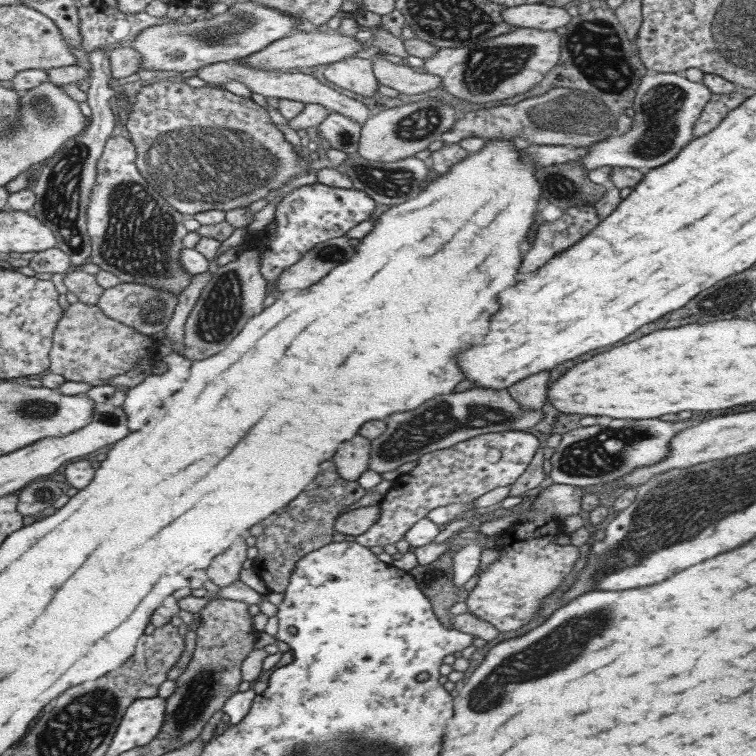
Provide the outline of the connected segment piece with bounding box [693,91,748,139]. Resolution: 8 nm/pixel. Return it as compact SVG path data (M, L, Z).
M737 91L730 94L713 93L712 98L706 103L704 110L693 126L693 138L700 138L702 135L714 130L720 124L720 121L731 110L738 108L746 98L748 97Z

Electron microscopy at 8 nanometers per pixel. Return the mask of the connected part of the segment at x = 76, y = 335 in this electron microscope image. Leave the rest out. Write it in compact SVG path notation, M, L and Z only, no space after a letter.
M78 300L71 301L71 305L63 310L63 315L58 320L53 334L53 345L49 352L51 360L49 371L58 375L63 380L72 382L86 382L92 387L107 384L110 378L120 376L132 370L142 358L152 358L152 365L157 361L155 354L159 352L159 344L151 335L138 332L131 326L112 320L104 314L104 311L96 304L83 303Z

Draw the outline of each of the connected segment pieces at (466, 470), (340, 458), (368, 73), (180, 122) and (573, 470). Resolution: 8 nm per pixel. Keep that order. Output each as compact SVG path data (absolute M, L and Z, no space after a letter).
M530 431L490 432L420 456L414 470L393 480L392 488L380 502L379 517L364 534L356 536L356 542L368 548L394 544L439 506L471 502L497 487L510 487L530 466L538 448L540 440Z
M356 435L338 445L338 450L331 459L338 474L350 482L357 481L366 470L369 470L371 441Z
M348 57L338 62L328 63L325 76L336 86L352 91L360 96L378 96L379 83L373 71L373 62L360 57Z
M164 80L144 87L135 96L136 102L129 113L126 128L137 152L137 169L172 208L185 216L248 207L252 202L265 198L270 190L280 189L291 182L309 166L306 158L299 158L294 146L272 123L267 109L252 99L228 92L223 86L211 87L209 84L203 88L192 88Z
M604 418L598 424L586 426L586 428L577 428L562 435L562 442L554 448L554 455L550 458L552 469L549 475L555 484L576 487L606 484L628 474L631 470L654 466L654 464L662 462L668 456L670 444L672 444L670 440L674 436L678 436L684 426L688 426L688 422L676 422L674 424L674 422L664 422L664 420L658 420L658 418L654 418L654 420L632 420L632 424L630 424L630 420Z

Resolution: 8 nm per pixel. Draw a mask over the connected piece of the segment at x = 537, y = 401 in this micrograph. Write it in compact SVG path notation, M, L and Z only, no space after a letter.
M550 370L538 372L526 380L515 382L507 391L516 402L520 403L523 411L540 410L547 401L546 382L548 378L550 378Z

